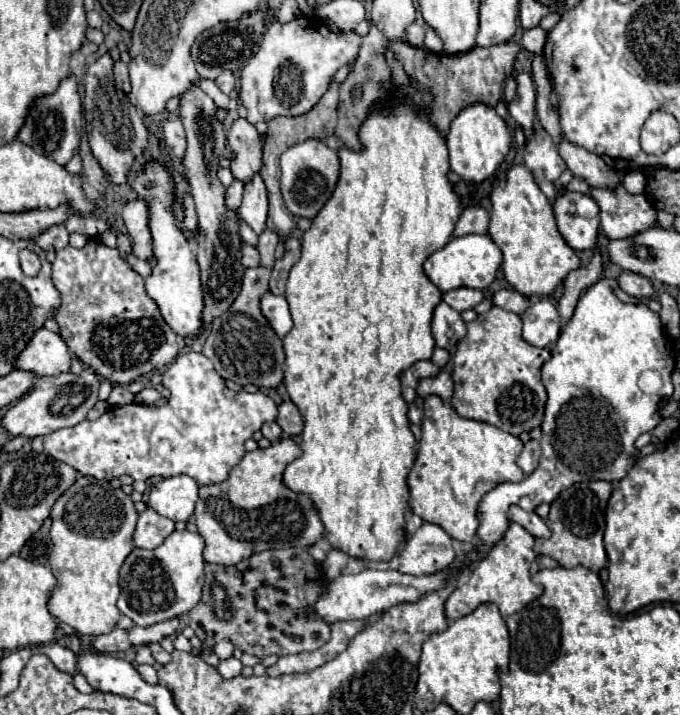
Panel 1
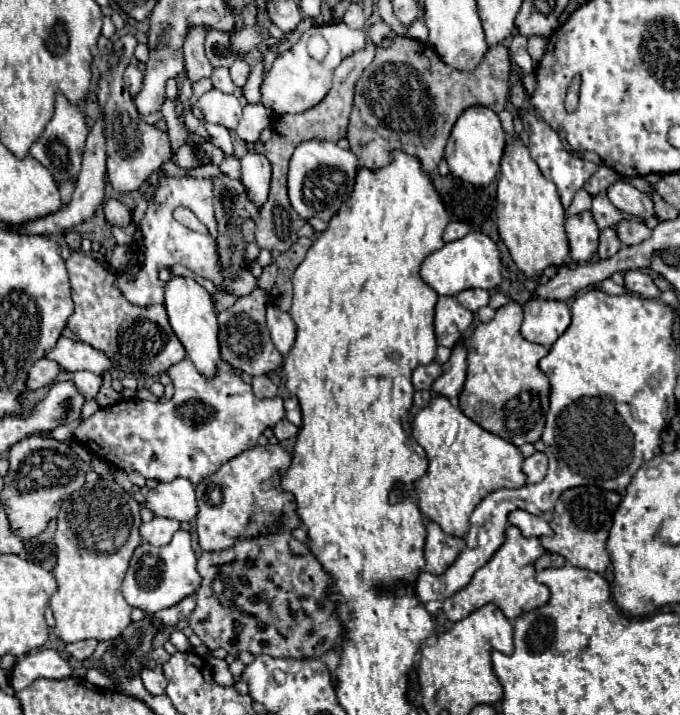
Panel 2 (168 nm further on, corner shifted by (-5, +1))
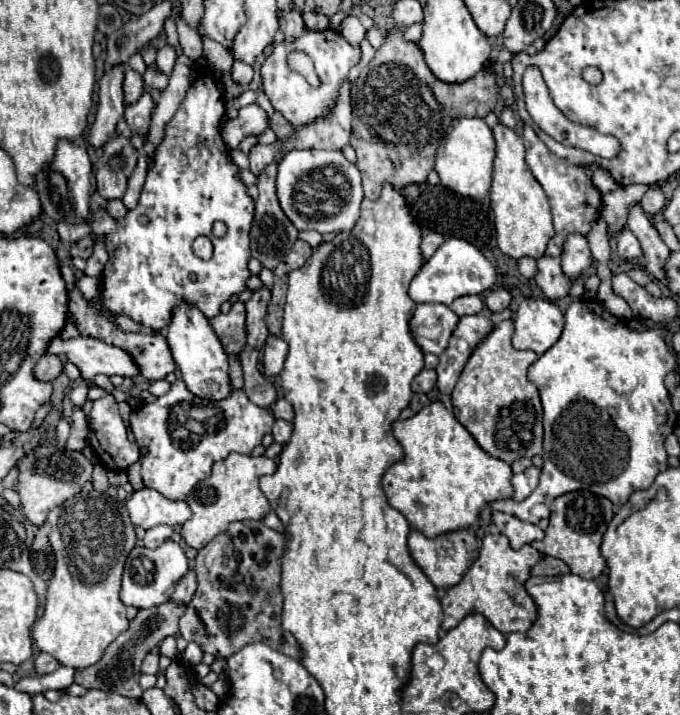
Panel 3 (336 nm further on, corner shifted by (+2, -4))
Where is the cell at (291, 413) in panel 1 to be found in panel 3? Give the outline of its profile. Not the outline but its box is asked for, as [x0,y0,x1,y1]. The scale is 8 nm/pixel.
[273,399,293,421]

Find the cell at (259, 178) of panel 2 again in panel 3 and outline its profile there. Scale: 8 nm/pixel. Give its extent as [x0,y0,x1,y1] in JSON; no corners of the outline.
[249,141,283,175]

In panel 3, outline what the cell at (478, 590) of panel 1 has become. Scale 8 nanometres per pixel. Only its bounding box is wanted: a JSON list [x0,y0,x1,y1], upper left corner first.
[441,535,543,635]

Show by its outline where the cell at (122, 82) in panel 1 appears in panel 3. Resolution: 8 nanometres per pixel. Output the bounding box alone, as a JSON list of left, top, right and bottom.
[123,69,143,105]

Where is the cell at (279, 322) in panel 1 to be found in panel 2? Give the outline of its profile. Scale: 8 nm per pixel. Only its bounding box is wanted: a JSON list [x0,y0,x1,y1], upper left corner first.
[266,304,296,354]

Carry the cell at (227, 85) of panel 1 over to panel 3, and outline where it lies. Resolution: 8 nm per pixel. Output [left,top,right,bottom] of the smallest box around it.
[233,61,253,85]

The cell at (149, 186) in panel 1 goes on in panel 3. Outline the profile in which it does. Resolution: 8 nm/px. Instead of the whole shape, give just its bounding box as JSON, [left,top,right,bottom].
[167,303,233,401]

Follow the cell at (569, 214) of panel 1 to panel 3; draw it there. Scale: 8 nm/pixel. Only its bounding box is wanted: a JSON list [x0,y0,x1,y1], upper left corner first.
[561,235,593,279]

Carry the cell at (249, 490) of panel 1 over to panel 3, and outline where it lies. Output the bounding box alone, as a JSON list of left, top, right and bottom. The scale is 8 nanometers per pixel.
[181,453,277,549]

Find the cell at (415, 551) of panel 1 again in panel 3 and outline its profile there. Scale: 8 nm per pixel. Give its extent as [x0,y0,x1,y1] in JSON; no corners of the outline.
[407,529,477,589]

